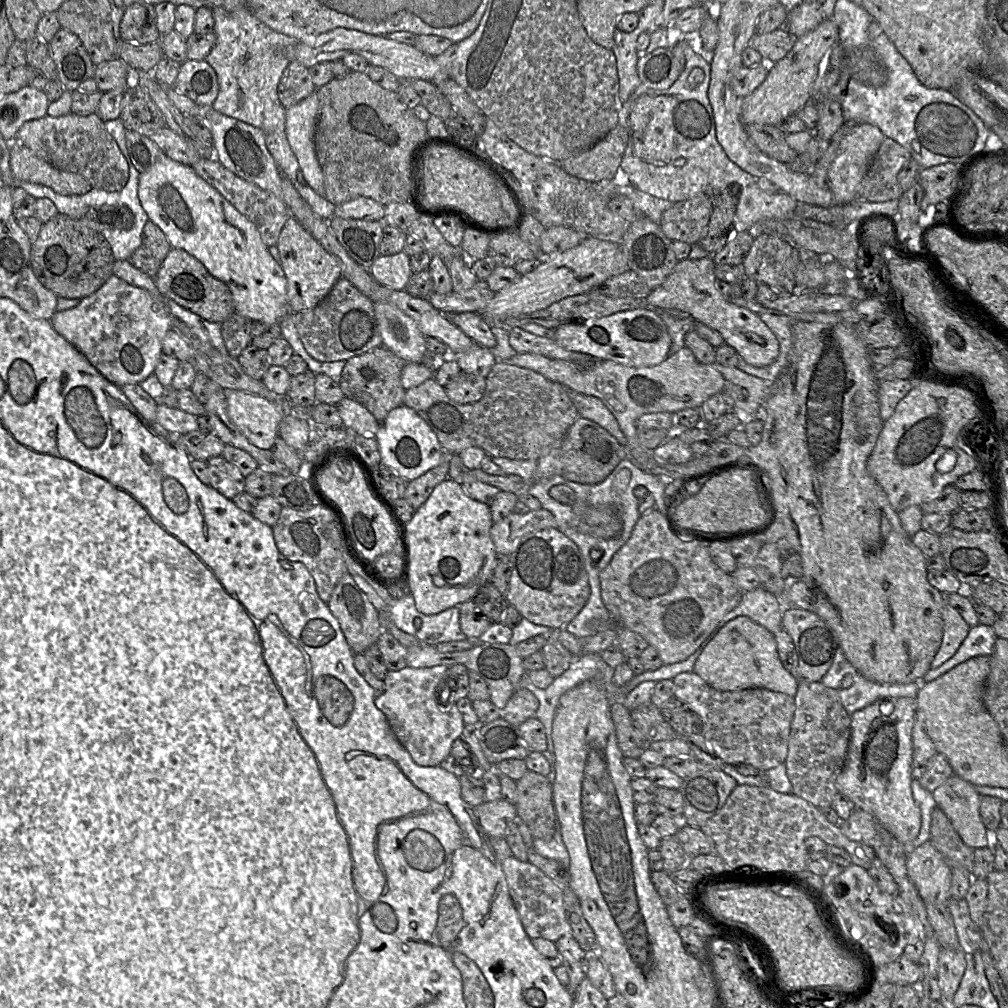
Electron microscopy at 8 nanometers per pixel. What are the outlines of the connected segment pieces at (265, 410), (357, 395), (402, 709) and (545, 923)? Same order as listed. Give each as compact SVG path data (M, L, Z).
M225 390L228 416L255 446L272 450L279 424L288 410L280 404L242 390Z
M384 346L373 348L346 360L339 382L340 388L345 397L360 403L381 423L392 409L403 405L406 390L401 383L401 372L406 363Z
M437 665L388 671L383 679L384 692L374 699L398 742L419 766L439 766L450 755L452 743L461 736L465 726L456 705L440 701L439 693L436 696L438 684L447 679L447 669L448 666Z
M514 856L501 861L509 894L522 926L530 939L544 938L556 942L563 936L573 937L565 918L563 890L539 868L530 862L522 862Z

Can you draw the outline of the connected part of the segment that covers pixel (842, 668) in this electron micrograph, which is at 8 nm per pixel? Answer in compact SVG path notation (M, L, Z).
M841 647L837 648L832 665L820 682L838 694L850 716L878 699L916 698L920 687L920 682L876 683L866 679L850 664Z

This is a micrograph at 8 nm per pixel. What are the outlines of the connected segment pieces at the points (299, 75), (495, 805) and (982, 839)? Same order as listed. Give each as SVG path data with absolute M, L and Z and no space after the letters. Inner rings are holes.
M291 61L283 71L278 85L278 97L285 108L291 108L317 90L309 69L298 61Z
M504 800L484 802L476 810L477 821L488 838L504 838L510 825L518 821L515 805Z
M957 775L951 776L932 792L939 807L949 818L962 841L972 849L991 846L992 833L981 820L981 795L973 784Z

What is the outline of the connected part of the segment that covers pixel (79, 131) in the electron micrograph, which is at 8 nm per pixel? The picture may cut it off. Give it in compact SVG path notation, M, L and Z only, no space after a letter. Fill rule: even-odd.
M70 113L59 117L46 115L23 124L13 142L23 144L60 170L80 174L92 188L119 192L128 182L127 161L110 134L110 126L97 114L81 116Z

